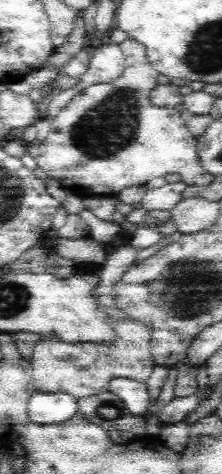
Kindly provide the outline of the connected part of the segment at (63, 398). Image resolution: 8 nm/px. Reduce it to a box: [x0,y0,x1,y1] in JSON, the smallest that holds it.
[28,392,80,426]

